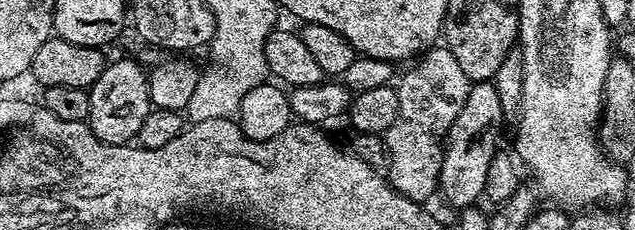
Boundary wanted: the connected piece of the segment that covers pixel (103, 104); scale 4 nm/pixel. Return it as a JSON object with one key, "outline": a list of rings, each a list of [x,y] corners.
{"outline":[[[107,62],[106,71],[91,87],[90,118],[88,126],[92,134],[97,135],[102,143],[129,144],[137,140],[138,127],[144,125],[148,110],[148,71],[141,62],[114,63]]]}

